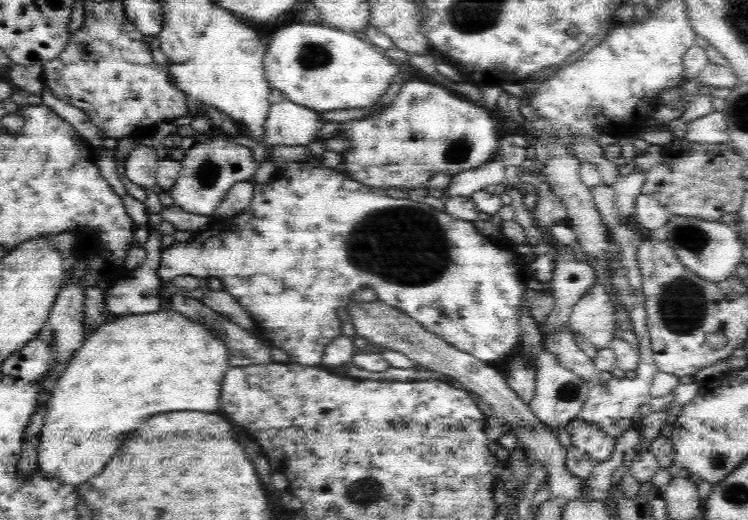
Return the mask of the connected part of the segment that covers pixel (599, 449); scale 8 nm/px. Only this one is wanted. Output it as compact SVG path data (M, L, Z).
M576 417L569 422L567 430L573 445L597 463L612 456L617 438L604 433L598 425Z

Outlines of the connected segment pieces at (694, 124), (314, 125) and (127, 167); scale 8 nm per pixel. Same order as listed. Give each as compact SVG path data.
M712 111L710 114L692 120L688 123L688 128L684 138L690 142L698 143L727 143L730 135L728 134L725 120L725 112Z
M288 99L273 103L264 128L263 146L308 145L324 128L321 112Z
M136 145L126 157L120 174L126 176L130 182L134 182L145 190L149 190L157 184L155 177L157 163L156 149L152 146Z

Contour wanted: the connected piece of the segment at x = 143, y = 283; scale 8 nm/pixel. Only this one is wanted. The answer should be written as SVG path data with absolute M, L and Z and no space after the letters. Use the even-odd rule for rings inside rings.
M152 223L147 225L149 227L149 237L145 245L142 246L146 251L146 260L141 268L129 270L125 276L116 280L116 284L112 284L110 290L106 292L106 309L108 309L108 313L113 313L117 316L144 315L154 314L154 312L162 310L160 292L164 283L158 277L161 259L158 231Z

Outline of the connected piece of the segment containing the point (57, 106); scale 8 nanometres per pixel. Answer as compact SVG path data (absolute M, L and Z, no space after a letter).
M46 86L40 95L42 97L42 105L49 106L60 118L68 121L75 128L75 131L82 138L85 138L90 145L102 148L106 137L105 133L92 123L90 117L83 110L57 99L52 94L52 90Z

